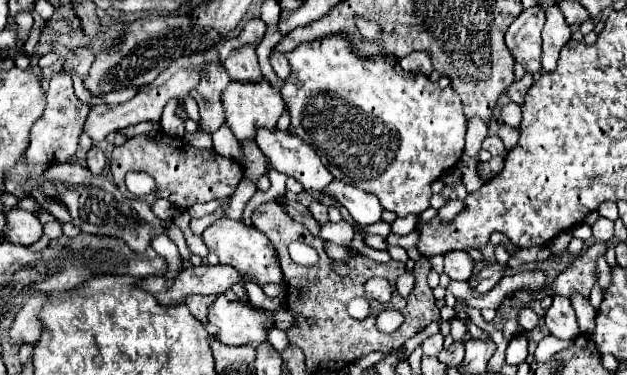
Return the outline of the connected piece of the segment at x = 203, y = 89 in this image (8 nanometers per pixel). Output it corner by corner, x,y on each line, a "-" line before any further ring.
213,59
209,63
205,61
201,65
199,85
195,87
195,91
191,91
201,111
201,131
211,133
219,129
219,125
223,125
225,111
221,103
221,93
229,81
231,77
227,75
227,71
223,71
223,63
219,59

